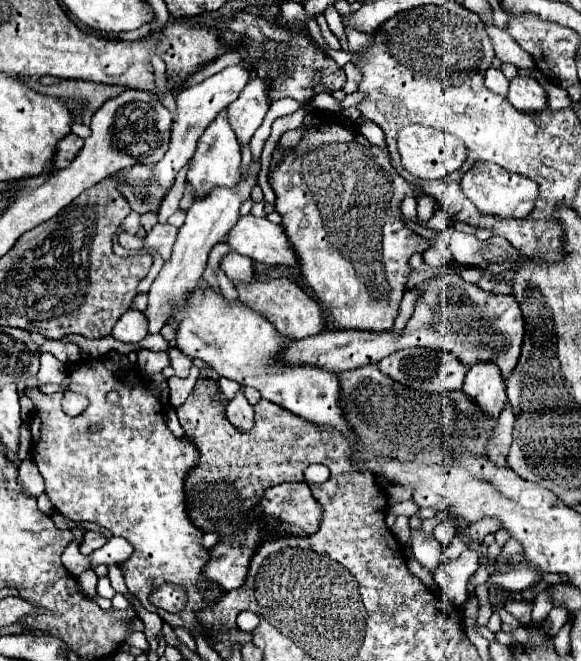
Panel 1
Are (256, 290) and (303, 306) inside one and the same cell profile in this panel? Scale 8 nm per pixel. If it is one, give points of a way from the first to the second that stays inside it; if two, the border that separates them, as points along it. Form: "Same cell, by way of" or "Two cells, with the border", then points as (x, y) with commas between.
Same cell, by way of (280, 301)

